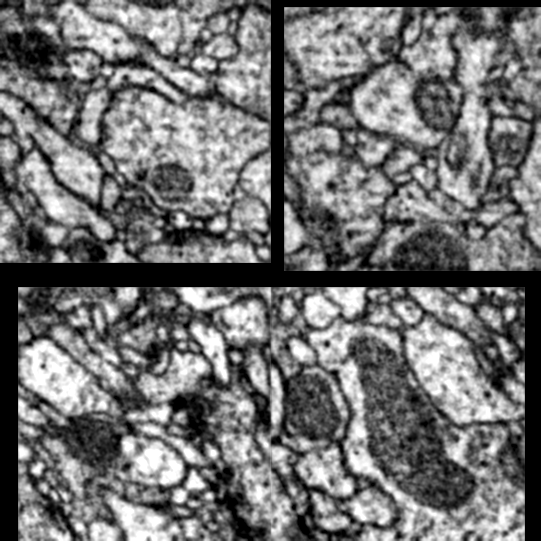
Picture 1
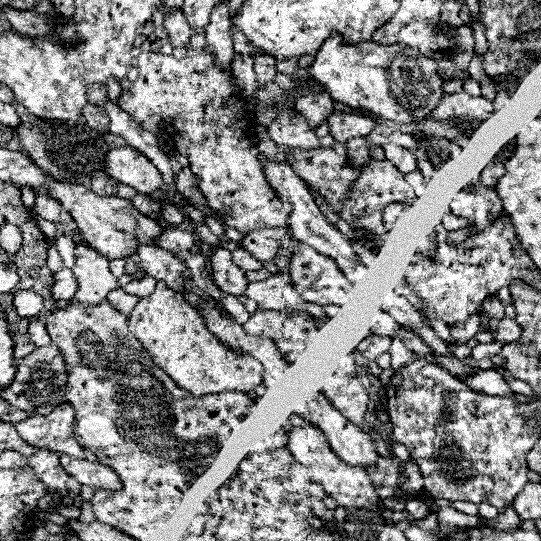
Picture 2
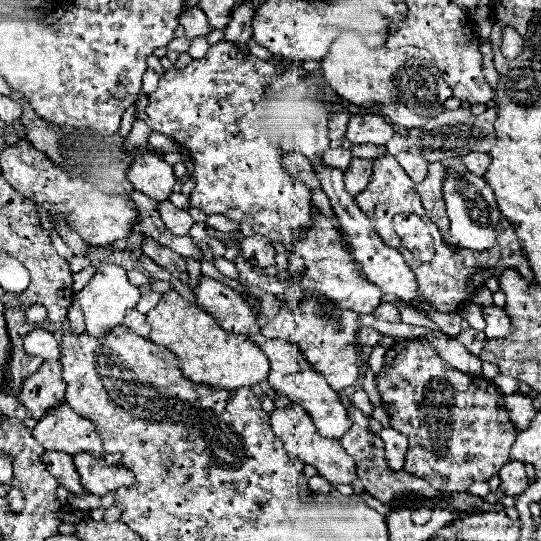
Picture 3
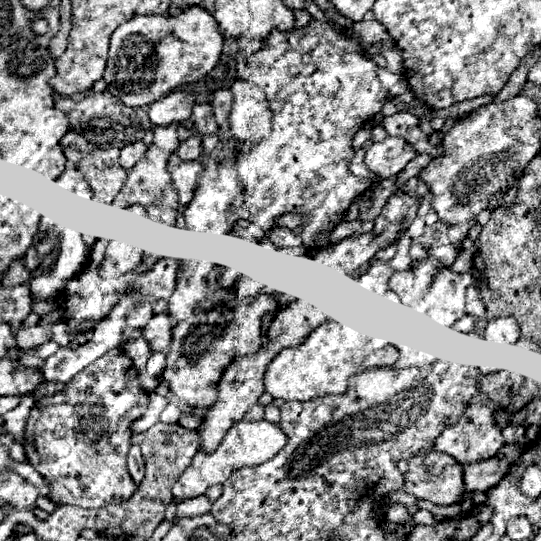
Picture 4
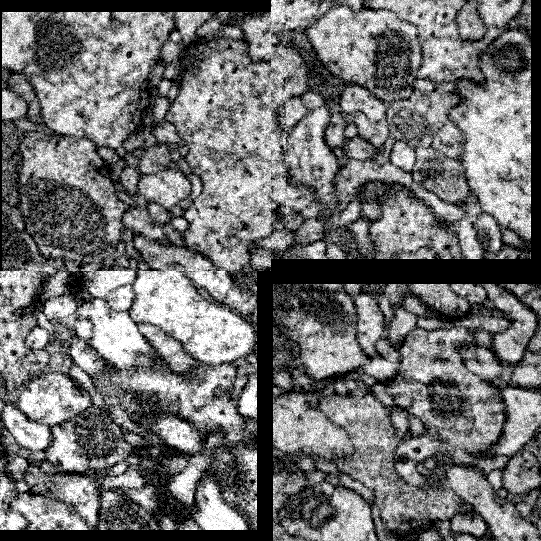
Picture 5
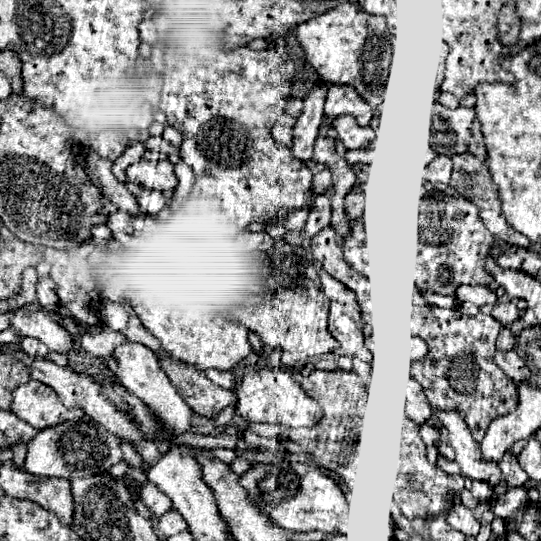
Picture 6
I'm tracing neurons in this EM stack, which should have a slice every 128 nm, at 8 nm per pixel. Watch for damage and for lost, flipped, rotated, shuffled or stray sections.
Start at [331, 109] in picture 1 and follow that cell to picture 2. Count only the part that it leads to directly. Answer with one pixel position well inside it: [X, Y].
[316, 108]

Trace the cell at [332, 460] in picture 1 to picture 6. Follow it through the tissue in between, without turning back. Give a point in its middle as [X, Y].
[38, 405]

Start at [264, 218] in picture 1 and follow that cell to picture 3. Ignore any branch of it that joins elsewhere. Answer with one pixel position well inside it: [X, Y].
[514, 480]

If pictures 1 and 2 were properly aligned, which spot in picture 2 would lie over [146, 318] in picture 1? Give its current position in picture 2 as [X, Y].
[121, 24]

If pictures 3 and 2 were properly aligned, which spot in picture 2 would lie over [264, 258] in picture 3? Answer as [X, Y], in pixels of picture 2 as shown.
[253, 248]

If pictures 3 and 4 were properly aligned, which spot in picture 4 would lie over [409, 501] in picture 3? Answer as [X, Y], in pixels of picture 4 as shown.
[122, 529]

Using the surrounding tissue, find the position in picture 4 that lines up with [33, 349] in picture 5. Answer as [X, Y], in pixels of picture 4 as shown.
[489, 373]

